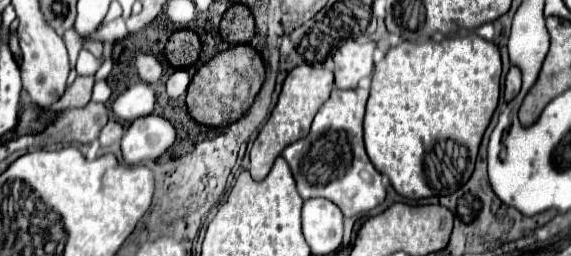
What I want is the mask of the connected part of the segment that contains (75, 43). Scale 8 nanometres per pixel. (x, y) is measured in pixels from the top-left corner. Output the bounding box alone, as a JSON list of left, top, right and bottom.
[63,30,83,68]

